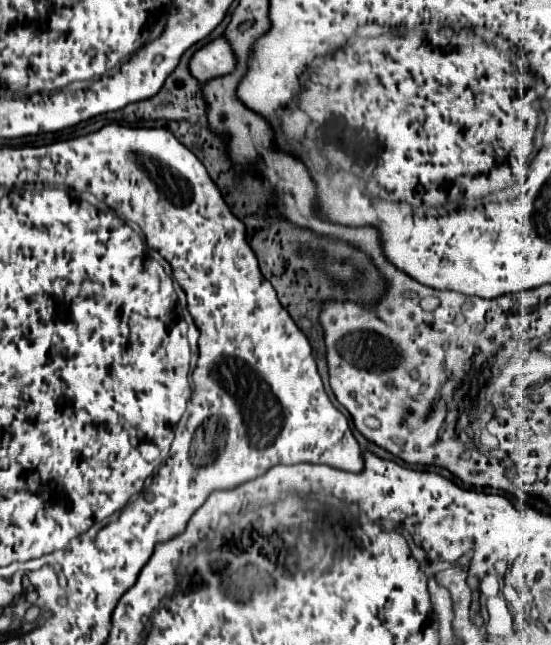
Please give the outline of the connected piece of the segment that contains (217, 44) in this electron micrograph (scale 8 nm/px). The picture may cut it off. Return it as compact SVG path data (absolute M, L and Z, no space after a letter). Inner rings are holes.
M218 37L198 49L190 61L190 73L206 83L214 77L222 77L232 73L236 67L236 55L228 43L228 39Z

